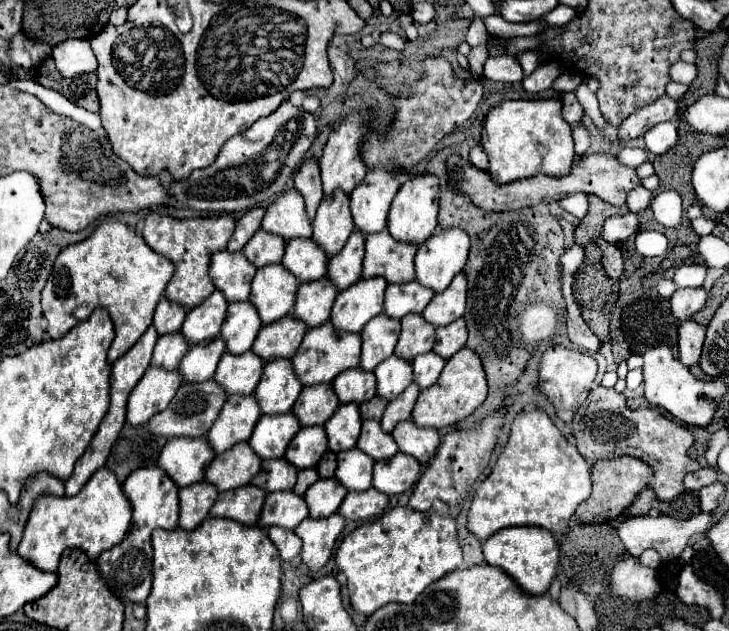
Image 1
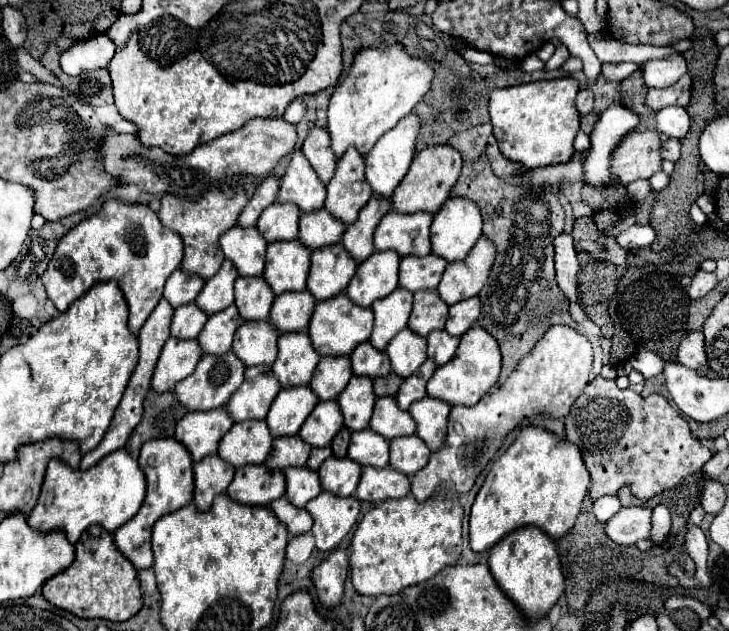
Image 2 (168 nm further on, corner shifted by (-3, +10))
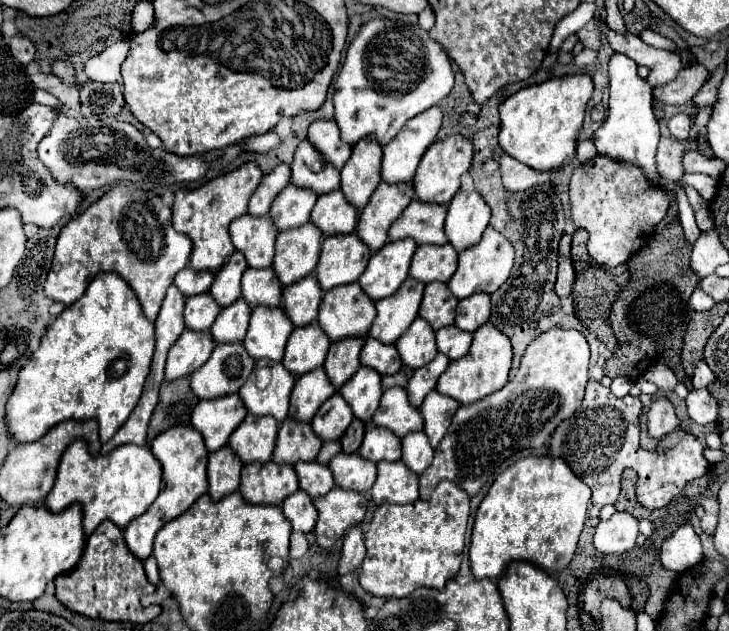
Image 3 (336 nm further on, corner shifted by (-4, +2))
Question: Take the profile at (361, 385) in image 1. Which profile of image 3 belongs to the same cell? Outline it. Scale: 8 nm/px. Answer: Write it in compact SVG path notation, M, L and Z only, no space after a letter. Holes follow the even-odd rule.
M369 337L361 349L361 365L375 369L379 375L395 375L401 369L401 359L395 345L383 345Z

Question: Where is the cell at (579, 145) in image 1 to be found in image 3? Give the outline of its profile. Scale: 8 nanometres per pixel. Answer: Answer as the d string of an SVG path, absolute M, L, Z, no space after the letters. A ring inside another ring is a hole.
M579 141L577 143L577 159L579 159L579 163L583 163L583 161L595 157L595 155L597 155L597 151L595 151L593 141Z

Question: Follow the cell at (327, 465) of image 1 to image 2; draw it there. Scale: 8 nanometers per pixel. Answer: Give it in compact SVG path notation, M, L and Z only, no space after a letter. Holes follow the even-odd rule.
M340 429L338 431L338 435L334 437L334 441L332 441L332 451L334 451L334 455L336 457L346 457L346 453L348 453L348 445L350 445L350 429Z

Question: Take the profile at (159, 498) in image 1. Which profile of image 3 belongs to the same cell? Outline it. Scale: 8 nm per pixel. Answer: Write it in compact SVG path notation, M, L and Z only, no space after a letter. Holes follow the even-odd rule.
M191 425L167 429L163 435L155 437L155 441L151 443L151 451L163 469L163 489L161 489L159 497L153 501L153 505L141 517L131 521L131 525L127 525L123 529L125 543L139 561L147 561L147 557L151 555L151 551L153 551L151 543L153 543L157 531L171 519L185 513L201 495L207 493L207 473L205 471L207 471L207 455L209 453L203 445L203 437L199 437L199 433Z

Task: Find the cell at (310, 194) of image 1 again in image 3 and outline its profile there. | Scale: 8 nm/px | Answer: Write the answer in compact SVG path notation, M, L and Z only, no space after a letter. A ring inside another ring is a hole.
M335 121L311 123L307 139L311 139L311 145L323 155L329 165L335 165L335 169L341 169L351 157L351 147L341 141L339 127L335 125Z

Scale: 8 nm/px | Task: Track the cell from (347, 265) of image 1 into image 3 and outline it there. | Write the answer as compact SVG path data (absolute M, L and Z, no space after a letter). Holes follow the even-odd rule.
M381 183L367 207L359 213L359 223L355 235L369 247L371 253L377 253L387 243L387 229L403 213L403 209L413 201L413 185L389 185Z

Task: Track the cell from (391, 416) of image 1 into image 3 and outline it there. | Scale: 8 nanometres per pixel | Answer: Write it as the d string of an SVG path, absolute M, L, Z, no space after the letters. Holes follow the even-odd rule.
M437 353L435 361L431 361L431 365L427 365L427 369L419 369L413 373L413 377L409 379L409 385L407 385L409 403L413 407L419 407L423 403L425 395L435 389L435 383L439 379L439 375L447 369L447 365L449 365L449 359L443 353Z

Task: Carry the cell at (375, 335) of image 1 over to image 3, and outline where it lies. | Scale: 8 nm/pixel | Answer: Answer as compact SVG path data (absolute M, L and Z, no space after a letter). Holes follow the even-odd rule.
M407 279L399 287L399 293L385 297L383 301L377 301L377 317L371 325L369 337L377 339L383 345L393 345L415 321L423 289L425 287L419 281Z

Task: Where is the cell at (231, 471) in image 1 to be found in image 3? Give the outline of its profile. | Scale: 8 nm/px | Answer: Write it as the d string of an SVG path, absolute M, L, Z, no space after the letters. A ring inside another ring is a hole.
M247 415L243 423L231 433L227 445L237 453L243 465L267 463L273 457L277 429L279 423L273 417Z

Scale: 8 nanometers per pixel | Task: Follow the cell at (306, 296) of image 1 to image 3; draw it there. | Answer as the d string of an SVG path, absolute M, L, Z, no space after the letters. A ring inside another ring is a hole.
M351 233L327 237L321 247L321 257L315 267L315 277L323 291L339 285L349 285L359 279L369 263L371 251Z

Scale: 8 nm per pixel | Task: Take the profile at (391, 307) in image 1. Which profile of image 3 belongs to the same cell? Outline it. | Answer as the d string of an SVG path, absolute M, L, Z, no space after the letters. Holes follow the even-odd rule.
M421 245L413 253L409 277L427 285L433 281L447 283L457 269L457 253L455 249L447 245Z

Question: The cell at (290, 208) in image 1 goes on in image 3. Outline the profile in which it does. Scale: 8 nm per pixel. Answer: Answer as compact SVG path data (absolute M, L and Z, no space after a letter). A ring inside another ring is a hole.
M307 139L299 143L295 159L291 163L291 171L293 185L311 189L315 191L315 195L327 195L339 189L339 171L323 163L319 153Z

